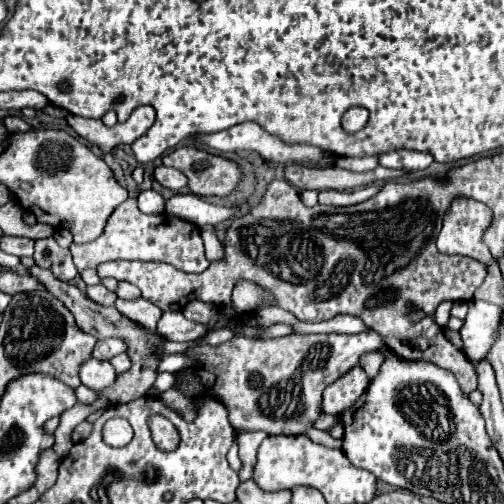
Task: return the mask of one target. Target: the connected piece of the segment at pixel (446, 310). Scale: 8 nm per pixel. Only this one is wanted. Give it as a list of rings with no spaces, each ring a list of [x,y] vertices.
[[[442,302],[440,308],[436,308],[434,320],[436,320],[438,326],[444,326],[444,324],[448,322],[448,318],[450,318],[450,308],[452,308],[452,302]]]

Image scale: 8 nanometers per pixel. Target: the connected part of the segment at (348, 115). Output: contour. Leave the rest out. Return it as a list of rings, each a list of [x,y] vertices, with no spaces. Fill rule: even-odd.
[[[352,107],[345,112],[341,124],[345,131],[353,134],[366,125],[368,118],[368,110],[362,107]]]

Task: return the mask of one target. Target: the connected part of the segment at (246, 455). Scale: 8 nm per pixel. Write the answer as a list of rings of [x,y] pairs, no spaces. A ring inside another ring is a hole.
[[[248,432],[248,434],[238,434],[236,442],[238,442],[238,450],[240,450],[240,460],[244,462],[244,468],[240,470],[240,480],[248,480],[252,478],[252,468],[256,462],[256,450],[260,446],[260,442],[266,438],[264,432]]]

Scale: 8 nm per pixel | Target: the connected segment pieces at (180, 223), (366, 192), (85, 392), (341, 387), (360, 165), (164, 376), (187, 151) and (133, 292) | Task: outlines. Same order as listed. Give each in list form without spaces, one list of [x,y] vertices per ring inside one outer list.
[[[134,196],[122,202],[112,212],[106,230],[98,240],[88,244],[72,244],[70,252],[74,256],[78,272],[84,272],[88,268],[96,270],[98,264],[108,260],[156,260],[156,262],[168,262],[186,273],[202,273],[210,266],[210,262],[204,256],[204,244],[196,224],[190,224],[170,214],[156,214],[156,216],[142,214],[136,206]]]
[[[378,184],[358,188],[358,190],[322,190],[318,194],[318,202],[330,204],[330,206],[350,206],[350,204],[358,204],[372,198],[378,190],[380,190]]]
[[[78,386],[78,388],[76,388],[76,398],[78,398],[78,402],[90,406],[90,404],[94,404],[100,396],[98,396],[98,392],[94,392],[94,390],[86,388],[86,386]]]
[[[357,364],[344,376],[340,376],[340,380],[332,382],[324,390],[322,410],[328,414],[340,414],[340,412],[348,410],[360,398],[360,394],[366,390],[366,382],[368,382],[368,376],[364,369]]]
[[[366,156],[366,158],[336,158],[334,160],[336,166],[352,170],[352,172],[368,172],[374,170],[378,166],[378,158],[374,156]]]
[[[169,372],[159,373],[153,387],[158,393],[162,393],[172,387],[175,382],[175,376]]]
[[[180,146],[168,152],[166,156],[162,156],[162,164],[184,172],[188,176],[188,188],[198,196],[228,196],[236,190],[238,182],[242,180],[242,170],[236,162],[194,146]]]
[[[118,284],[118,298],[122,298],[122,300],[134,300],[134,298],[140,298],[140,290],[136,288],[136,286],[132,286],[132,284]]]

